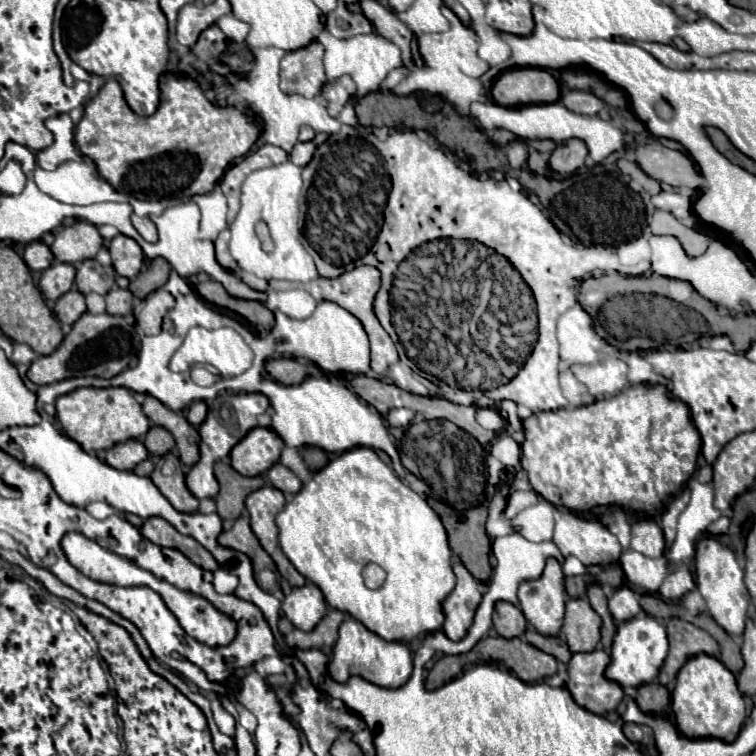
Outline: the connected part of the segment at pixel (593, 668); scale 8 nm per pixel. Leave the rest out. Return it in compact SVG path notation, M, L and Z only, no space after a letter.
M604 650L576 652L568 662L568 690L576 704L594 712L606 714L616 710L624 698L624 690L618 682L604 676L610 656Z

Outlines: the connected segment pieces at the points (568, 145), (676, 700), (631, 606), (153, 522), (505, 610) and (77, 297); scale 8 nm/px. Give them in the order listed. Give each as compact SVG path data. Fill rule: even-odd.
M570 138L558 144L558 148L550 156L550 166L552 170L560 174L572 174L580 166L584 166L584 160L588 156L588 148L582 140Z
M692 656L682 670L678 672L678 680L676 680L676 688L672 690L672 710L676 714L676 726L684 736L690 738L720 738L720 740L736 740L740 726L746 718L746 704L744 704L744 696L740 694L738 686L736 686L736 676L714 656Z
M628 586L616 588L616 592L610 598L608 606L610 606L610 612L612 612L612 616L614 616L616 622L630 620L630 618L634 618L634 616L638 616L642 612L636 594Z
M148 518L144 522L144 526L140 528L140 532L154 544L158 546L166 546L170 548L172 546L172 540L174 540L174 546L184 554L188 556L190 554L190 540L184 540L184 534L180 534L170 522L166 522L164 518Z
M498 602L494 608L494 628L504 638L516 638L526 632L526 618L518 606Z
M76 288L60 296L54 306L54 316L62 324L74 324L84 312L86 312L86 302L84 302L82 292L78 292Z

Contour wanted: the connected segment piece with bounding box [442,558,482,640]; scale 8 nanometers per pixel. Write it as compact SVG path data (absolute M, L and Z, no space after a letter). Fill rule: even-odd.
M460 558L452 560L452 570L456 574L456 588L442 602L442 612L444 612L442 632L450 640L462 640L472 624L482 594L478 590L476 578L464 568Z

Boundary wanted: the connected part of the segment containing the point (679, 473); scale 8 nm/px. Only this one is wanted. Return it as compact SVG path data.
M634 384L634 386L626 388L624 392L620 392L618 396L612 396L610 400L598 400L590 406L582 406L582 408L574 408L574 410L562 408L556 412L536 412L524 420L522 430L524 430L526 440L522 444L522 460L520 462L522 462L522 468L528 472L528 480L530 480L532 488L540 496L544 496L550 504L564 506L564 508L570 508L574 512L582 512L582 510L588 510L588 508L598 506L598 504L620 504L622 508L634 510L638 514L654 514L656 506L660 506L668 496L676 494L690 480L690 476L696 470L696 460L698 460L698 452L700 452L700 434L690 420L688 406L682 400L672 398L672 394L666 390L664 384L656 384L656 386Z

